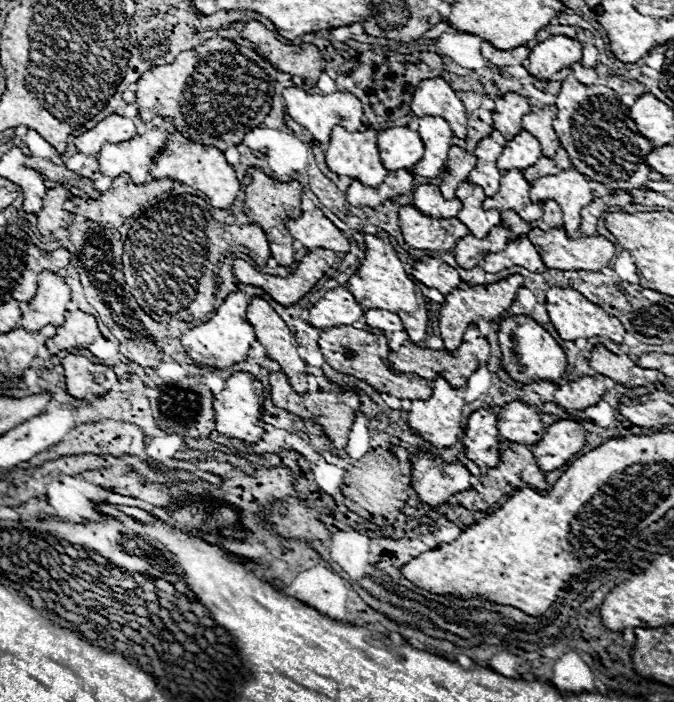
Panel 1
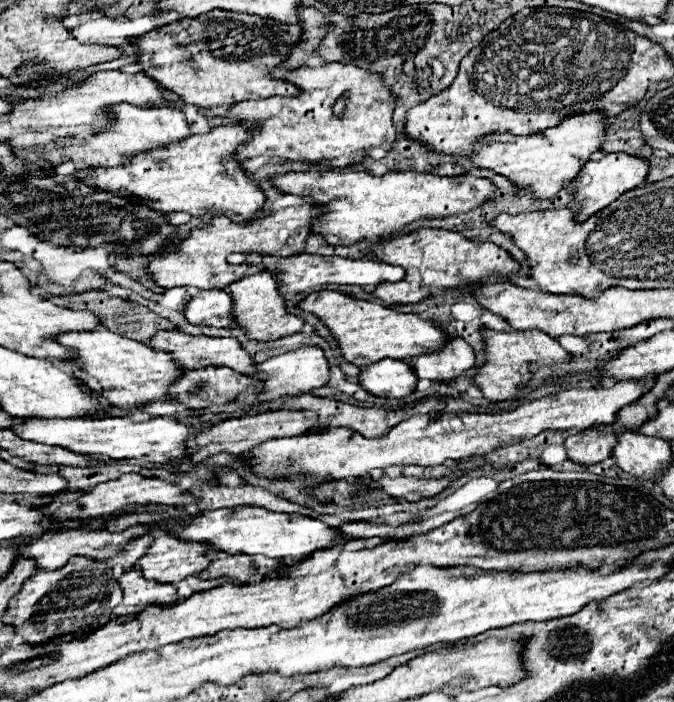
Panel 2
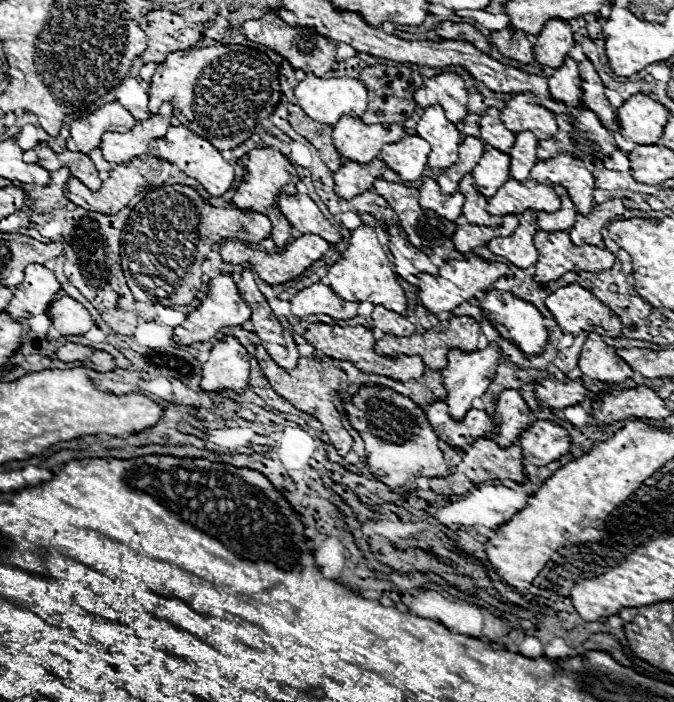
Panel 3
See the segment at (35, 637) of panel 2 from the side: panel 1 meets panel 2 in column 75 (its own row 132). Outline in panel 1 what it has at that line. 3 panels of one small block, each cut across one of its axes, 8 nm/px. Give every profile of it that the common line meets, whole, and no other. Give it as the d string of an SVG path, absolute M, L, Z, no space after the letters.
M570 72L562 82L562 88L556 98L558 116L554 120L556 134L568 152L570 160L586 162L588 166L576 166L578 172L584 172L596 182L606 184L612 190L646 190L646 182L650 180L652 168L644 164L646 156L654 150L650 140L644 136L634 134L626 128L626 124L618 118L620 112L628 112L628 108L620 102L616 92L606 86L584 86L576 82L574 74Z

